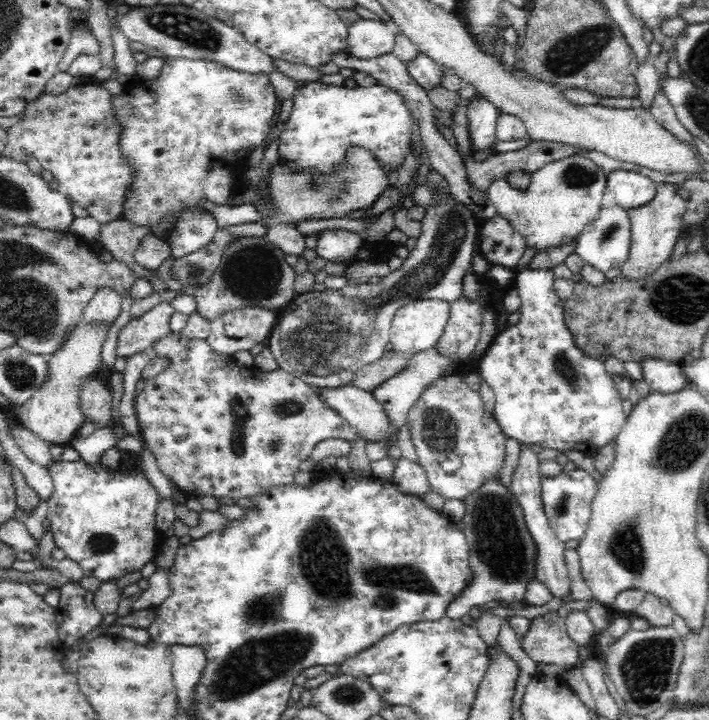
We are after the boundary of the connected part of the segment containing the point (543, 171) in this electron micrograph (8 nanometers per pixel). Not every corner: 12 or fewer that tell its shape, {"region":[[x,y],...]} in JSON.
{"region":[[570,155],[495,180],[496,213],[542,252],[598,217],[606,173]]}

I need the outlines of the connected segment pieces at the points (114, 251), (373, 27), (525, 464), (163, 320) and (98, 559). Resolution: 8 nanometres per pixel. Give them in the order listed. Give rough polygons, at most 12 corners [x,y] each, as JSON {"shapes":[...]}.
{"shapes":[[[124,218],[100,224],[97,239],[113,259],[128,265],[155,290],[166,290],[156,270],[134,258],[150,227]],[[362,17],[347,28],[354,56],[370,59],[391,52],[396,31]],[[520,443],[510,491],[537,546],[535,575],[554,598],[570,594],[563,556],[543,509],[538,455]],[[158,303],[118,332],[116,358],[144,353],[171,330]],[[138,458],[53,464],[56,547],[106,583],[164,539]]]}

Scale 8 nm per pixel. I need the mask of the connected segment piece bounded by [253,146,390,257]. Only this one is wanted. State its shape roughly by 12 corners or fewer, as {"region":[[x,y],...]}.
{"region":[[347,148],[330,175],[292,173],[277,162],[256,192],[285,255],[305,251],[294,226],[349,217],[390,186],[364,148]]}

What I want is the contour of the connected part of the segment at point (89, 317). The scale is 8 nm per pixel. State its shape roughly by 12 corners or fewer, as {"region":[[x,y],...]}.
{"region":[[98,288],[79,322],[114,322],[120,294]]}

